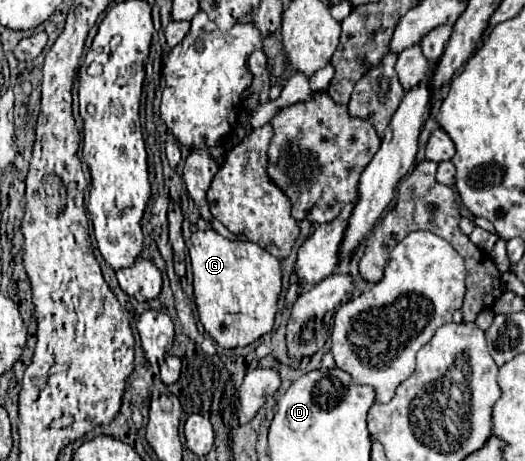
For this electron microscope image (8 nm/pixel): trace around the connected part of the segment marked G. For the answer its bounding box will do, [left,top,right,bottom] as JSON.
[191,229,281,349]

